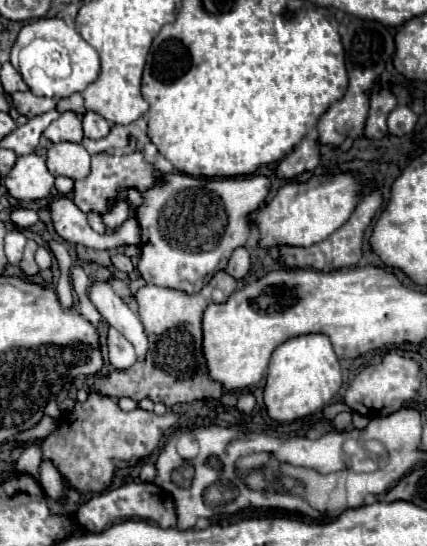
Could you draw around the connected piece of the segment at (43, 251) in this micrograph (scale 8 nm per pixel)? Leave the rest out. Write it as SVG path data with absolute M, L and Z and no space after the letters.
M40 246L40 248L36 250L36 264L38 264L42 270L48 270L54 260L56 260L56 258L54 258L54 254L50 252L48 246Z

